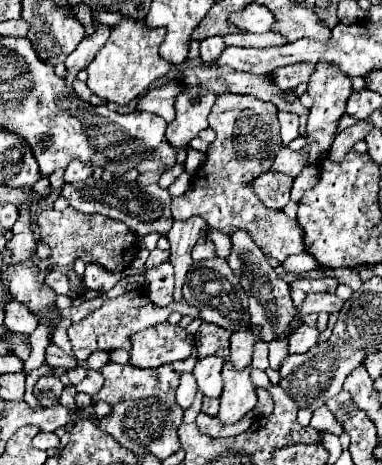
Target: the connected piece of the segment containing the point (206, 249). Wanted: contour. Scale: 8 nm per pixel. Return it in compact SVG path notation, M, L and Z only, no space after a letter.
M200 239L196 247L192 249L192 259L201 261L204 259L213 259L216 257L215 245L210 239Z

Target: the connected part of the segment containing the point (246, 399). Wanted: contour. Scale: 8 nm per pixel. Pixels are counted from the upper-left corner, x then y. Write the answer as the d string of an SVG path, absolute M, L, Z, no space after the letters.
M226 361L222 369L224 377L224 391L220 397L220 413L218 417L224 423L236 423L256 405L256 387L250 381L250 367L236 371L232 363Z

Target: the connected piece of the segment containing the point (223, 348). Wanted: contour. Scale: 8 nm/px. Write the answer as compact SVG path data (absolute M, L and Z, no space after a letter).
M202 323L200 331L196 333L196 347L198 347L198 357L228 357L228 345L230 345L230 331L212 325L212 323Z

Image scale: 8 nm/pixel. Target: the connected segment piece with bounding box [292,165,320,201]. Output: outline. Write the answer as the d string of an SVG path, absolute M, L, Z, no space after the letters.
M308 165L296 179L294 179L294 187L292 187L292 201L300 201L302 195L312 189L316 183L320 181L318 169L316 165Z

